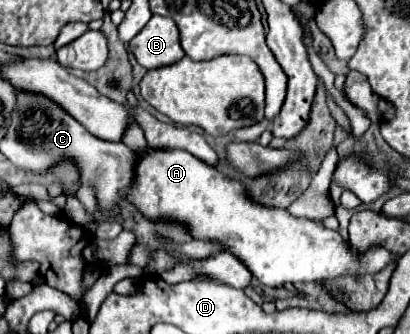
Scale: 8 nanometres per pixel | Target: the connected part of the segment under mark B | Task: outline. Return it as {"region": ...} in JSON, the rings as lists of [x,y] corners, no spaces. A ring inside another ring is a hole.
{"region":[[[152,16],[148,24],[130,40],[128,50],[146,70],[174,64],[184,56],[178,26],[166,16]]]}

